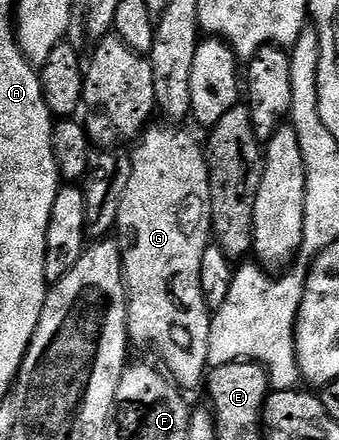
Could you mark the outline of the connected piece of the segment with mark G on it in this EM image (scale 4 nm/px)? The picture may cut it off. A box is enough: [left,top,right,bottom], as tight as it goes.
[115,125,213,391]

